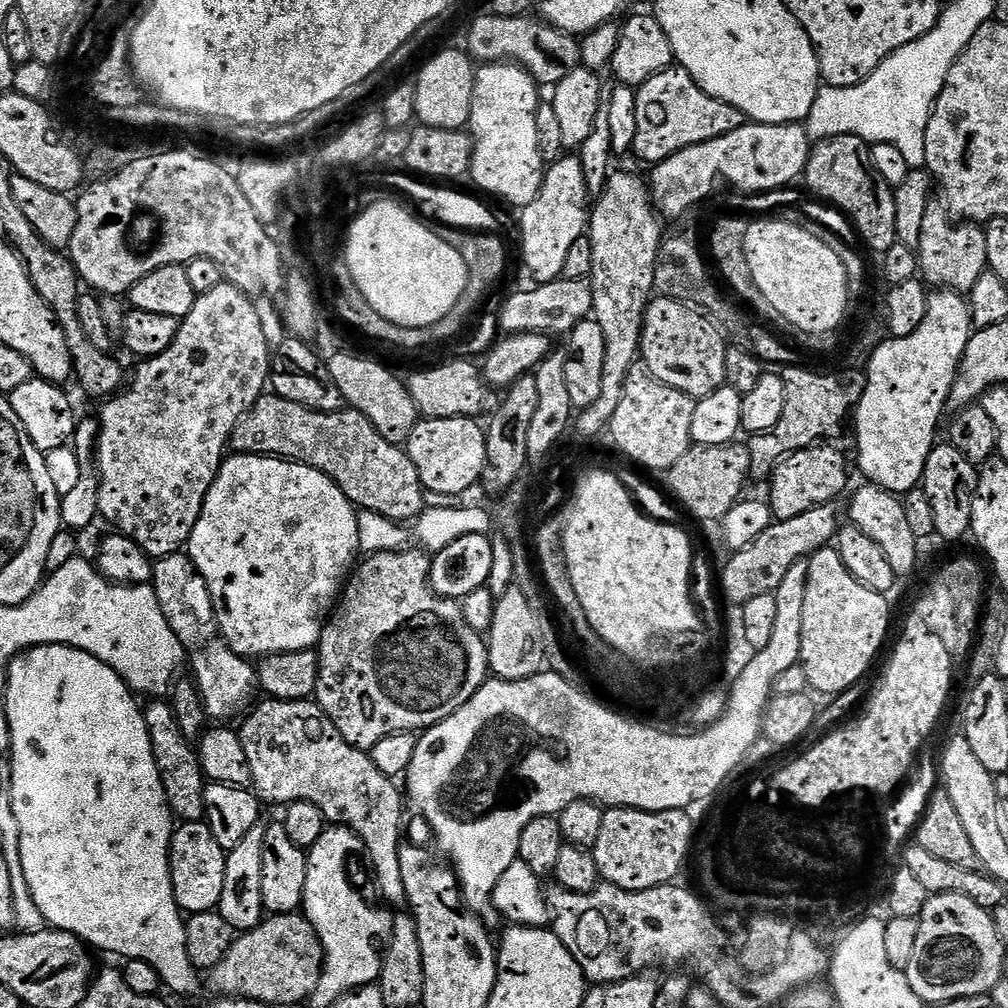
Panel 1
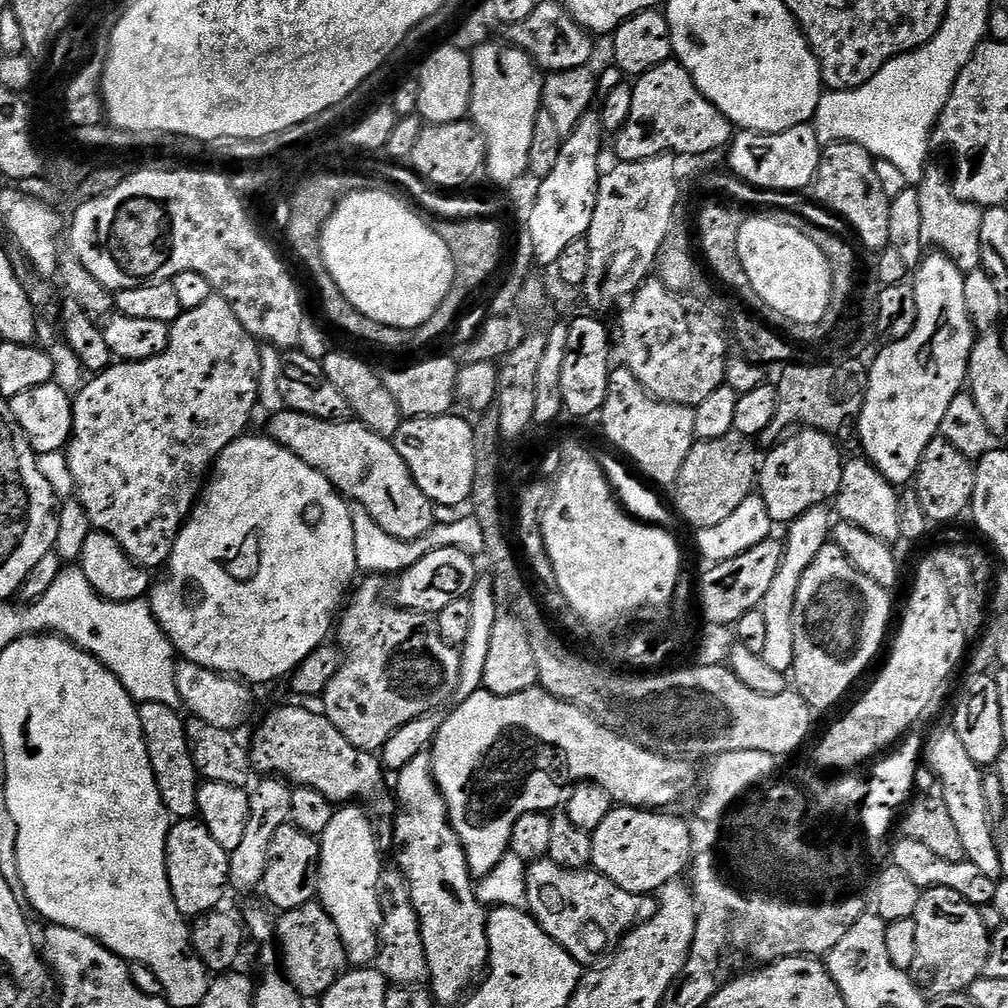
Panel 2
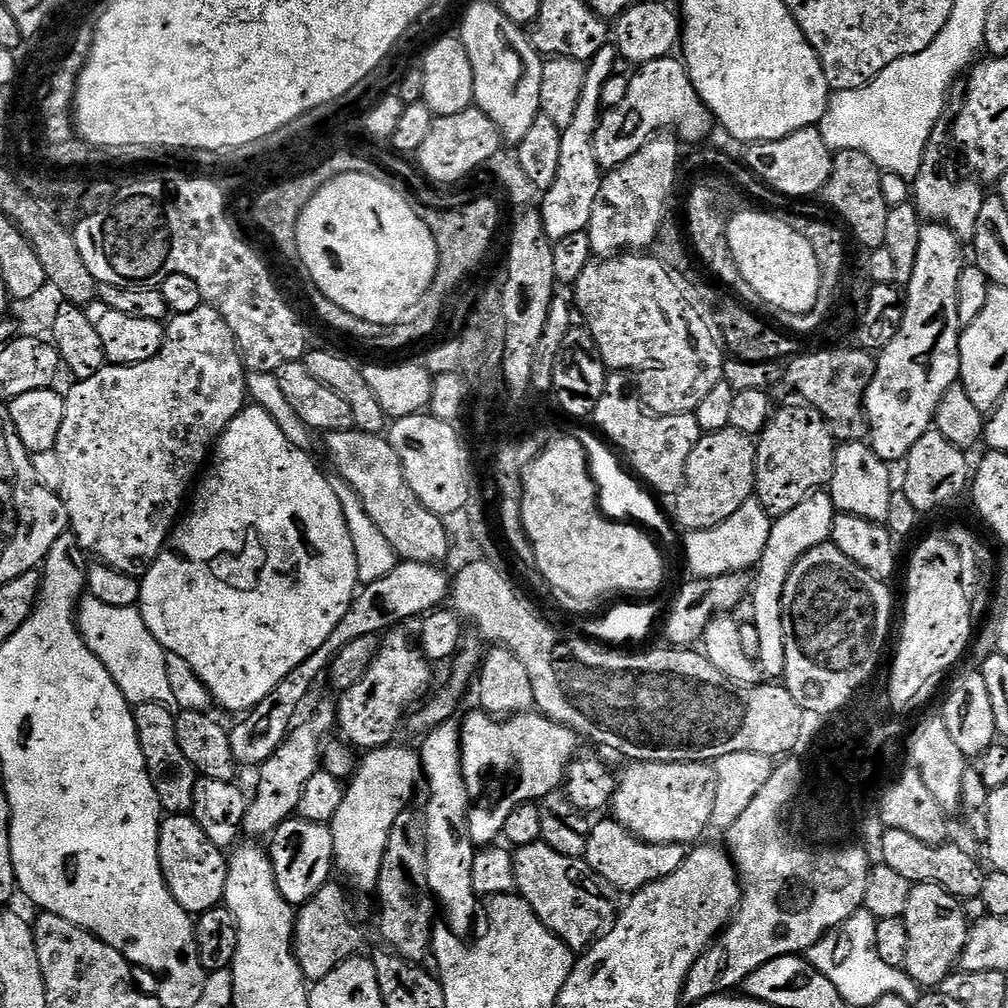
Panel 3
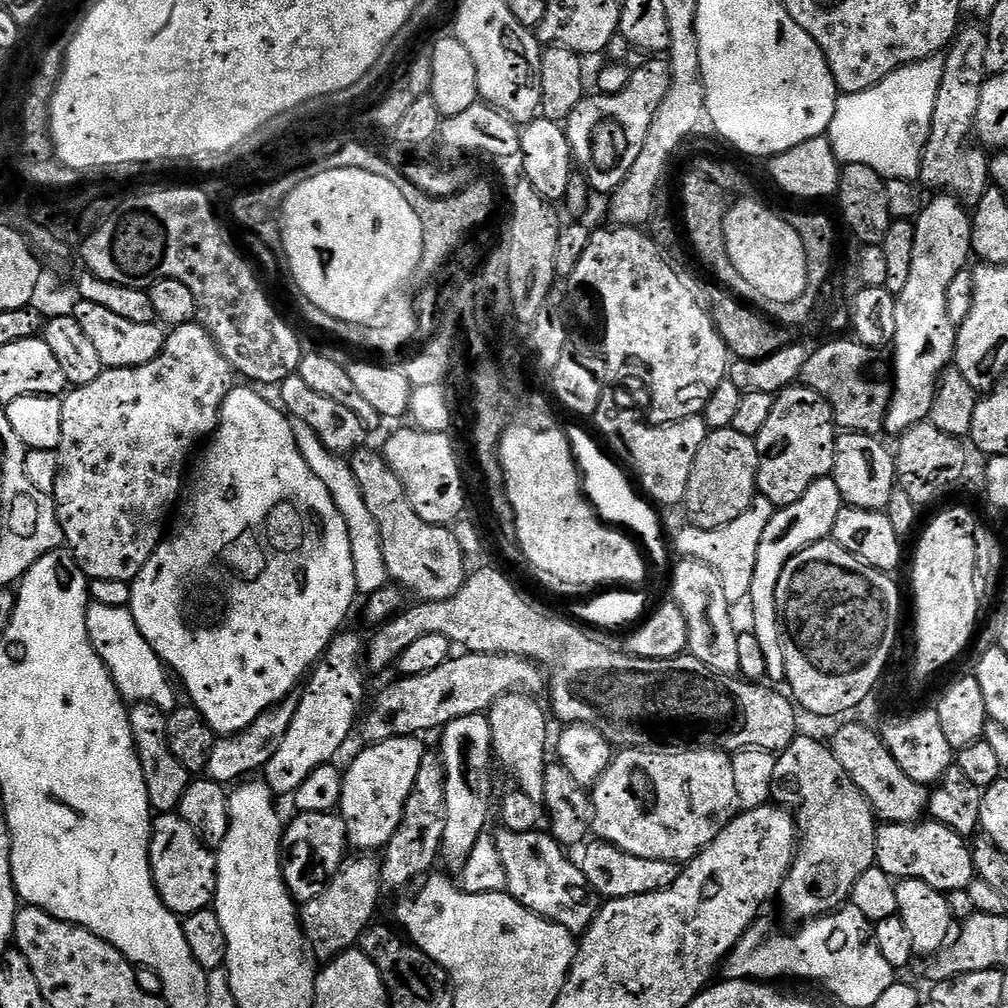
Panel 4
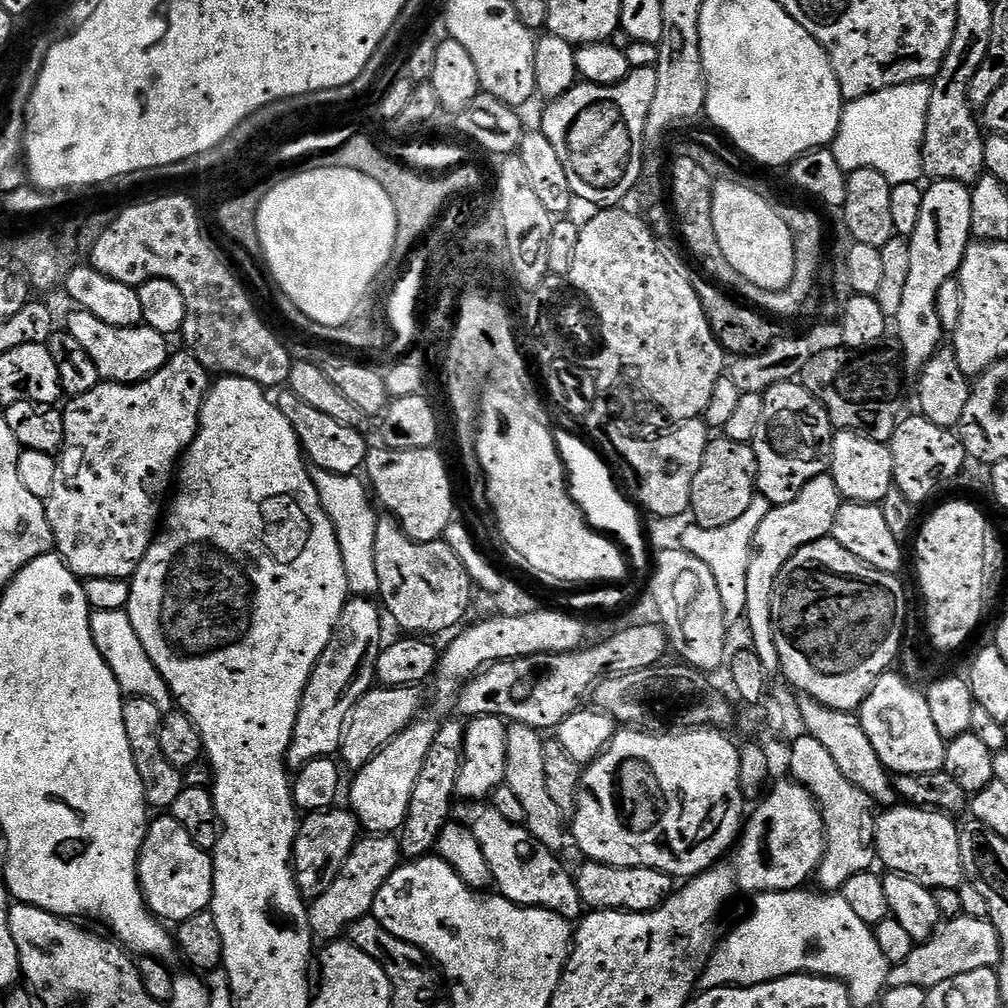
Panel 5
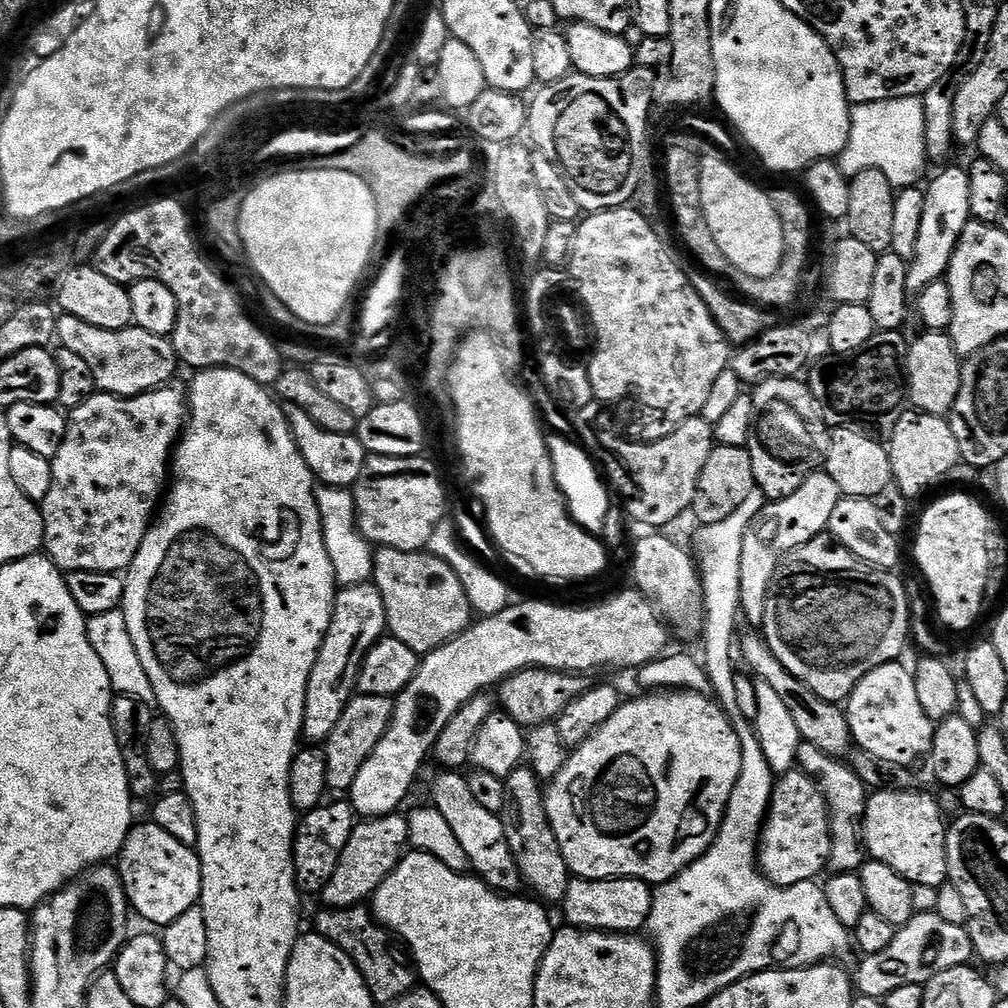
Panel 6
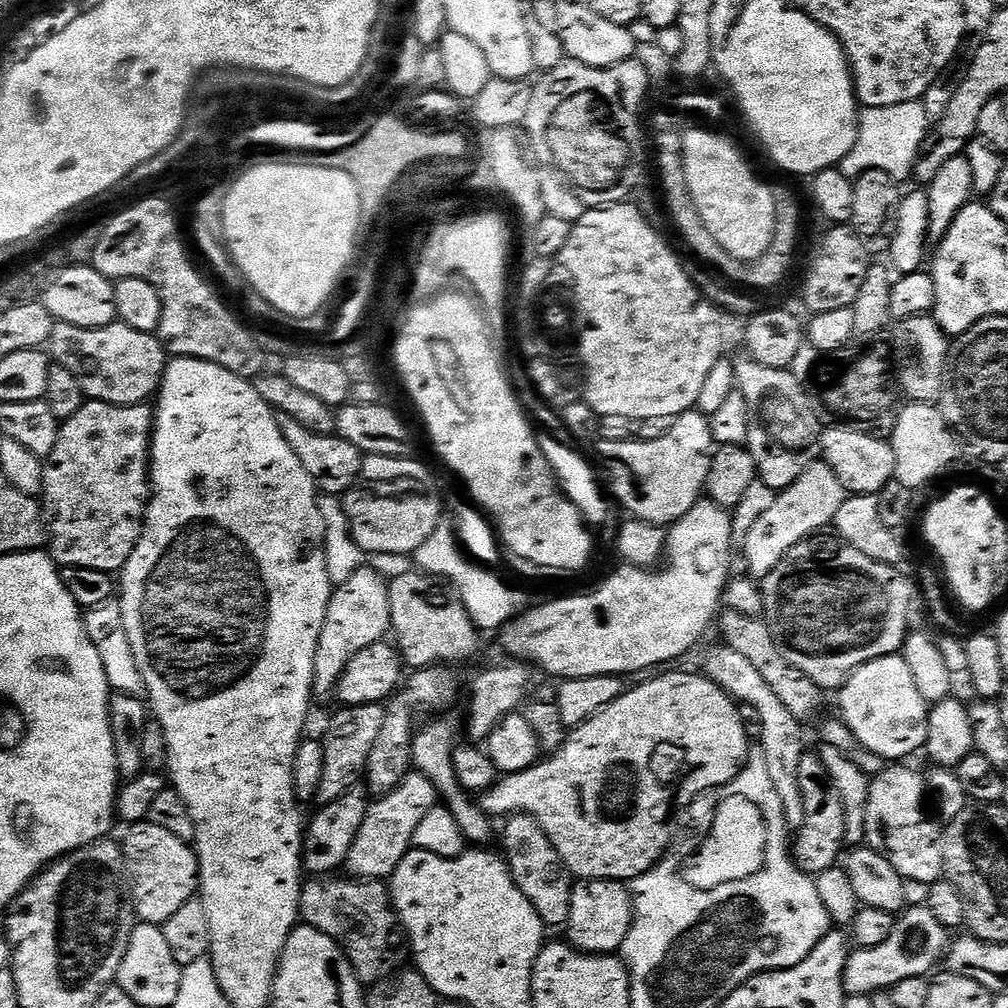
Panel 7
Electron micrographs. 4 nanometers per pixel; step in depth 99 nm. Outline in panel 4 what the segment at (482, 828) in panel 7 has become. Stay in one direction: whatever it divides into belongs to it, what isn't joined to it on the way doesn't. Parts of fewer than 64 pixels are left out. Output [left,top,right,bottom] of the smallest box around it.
[495,831,602,934]

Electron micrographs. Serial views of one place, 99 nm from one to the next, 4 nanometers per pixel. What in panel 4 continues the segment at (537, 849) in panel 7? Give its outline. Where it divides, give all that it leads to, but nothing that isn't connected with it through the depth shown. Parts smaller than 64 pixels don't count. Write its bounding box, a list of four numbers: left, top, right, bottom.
[486,692,550,801]

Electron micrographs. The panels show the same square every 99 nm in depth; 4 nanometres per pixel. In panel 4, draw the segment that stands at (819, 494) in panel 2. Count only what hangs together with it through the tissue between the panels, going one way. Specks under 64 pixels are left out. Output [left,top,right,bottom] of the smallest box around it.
[754,386,838,509]

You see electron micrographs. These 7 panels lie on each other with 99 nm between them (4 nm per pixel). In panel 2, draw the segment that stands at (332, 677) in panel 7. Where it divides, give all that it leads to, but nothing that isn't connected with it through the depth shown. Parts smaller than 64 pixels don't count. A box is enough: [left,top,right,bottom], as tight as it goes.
[228,778,292,892]

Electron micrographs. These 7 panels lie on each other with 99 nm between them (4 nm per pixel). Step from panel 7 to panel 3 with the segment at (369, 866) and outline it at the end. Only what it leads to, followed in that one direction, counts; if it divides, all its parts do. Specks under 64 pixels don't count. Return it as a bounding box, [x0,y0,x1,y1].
[294,882,364,982]

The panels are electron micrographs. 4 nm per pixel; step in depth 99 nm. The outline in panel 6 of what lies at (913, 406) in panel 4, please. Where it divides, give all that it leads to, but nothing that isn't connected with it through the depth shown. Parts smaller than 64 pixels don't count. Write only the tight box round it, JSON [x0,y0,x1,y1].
[908,167,970,294]

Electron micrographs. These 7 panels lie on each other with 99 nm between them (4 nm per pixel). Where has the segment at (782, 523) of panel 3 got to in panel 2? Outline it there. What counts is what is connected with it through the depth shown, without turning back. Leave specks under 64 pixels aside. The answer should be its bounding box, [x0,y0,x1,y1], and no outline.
[758,506,834,673]

